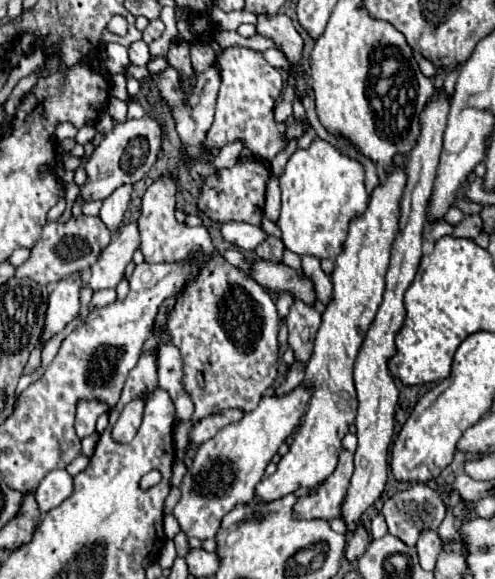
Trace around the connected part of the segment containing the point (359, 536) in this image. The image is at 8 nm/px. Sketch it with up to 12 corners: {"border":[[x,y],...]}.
{"border":[[358,526],[348,540],[346,560],[358,560],[370,544],[364,526]]}

